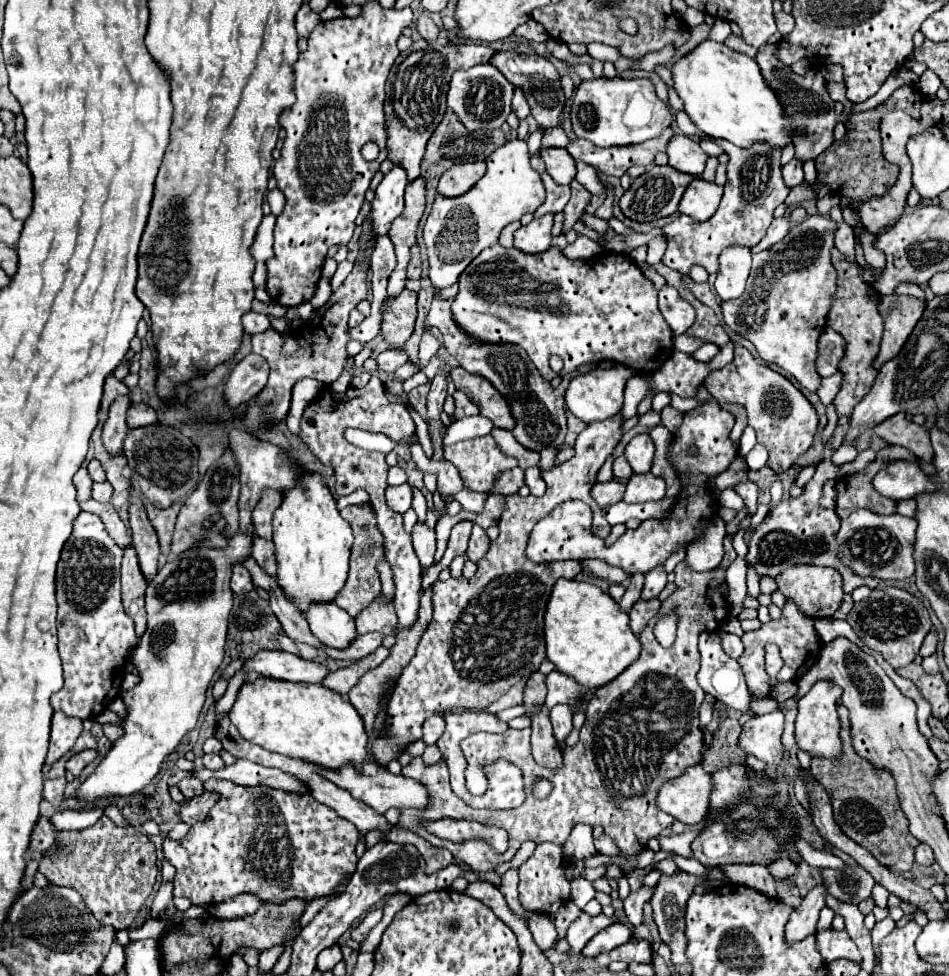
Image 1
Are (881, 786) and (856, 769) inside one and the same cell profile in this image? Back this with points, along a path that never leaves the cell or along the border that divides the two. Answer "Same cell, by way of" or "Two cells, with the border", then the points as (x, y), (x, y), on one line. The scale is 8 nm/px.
Same cell, by way of (868, 777)

